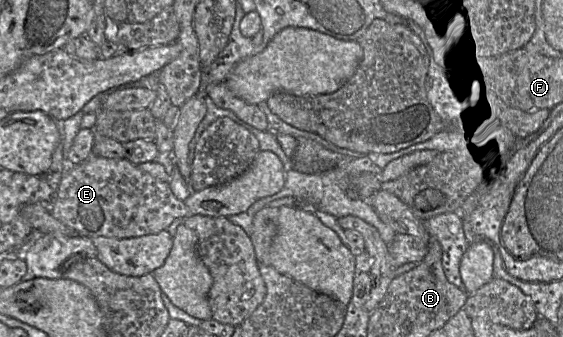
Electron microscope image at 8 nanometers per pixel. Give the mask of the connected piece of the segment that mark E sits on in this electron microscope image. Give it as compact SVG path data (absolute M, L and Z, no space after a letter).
M93 153L83 162L67 168L49 208L56 219L89 238L131 238L156 234L167 229L176 218L192 215L184 201L173 194L168 182L159 180L126 158L111 159Z

